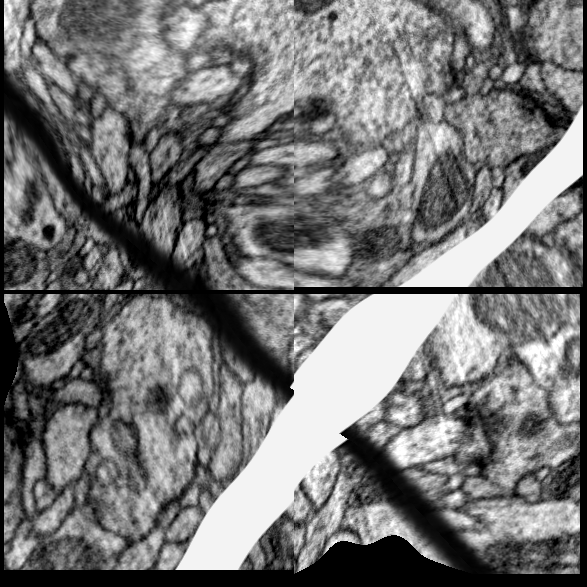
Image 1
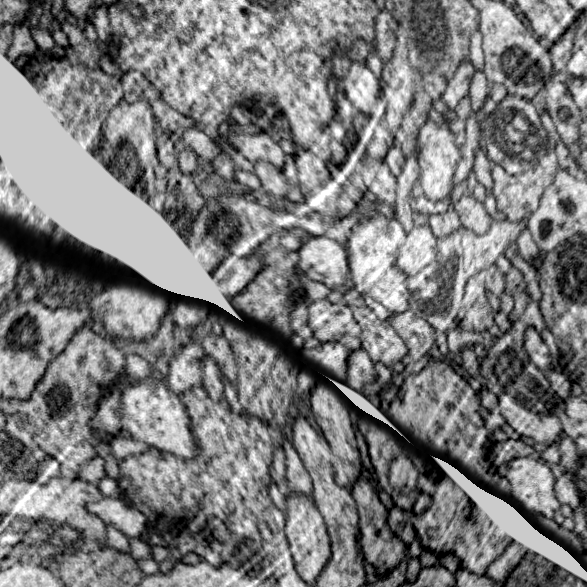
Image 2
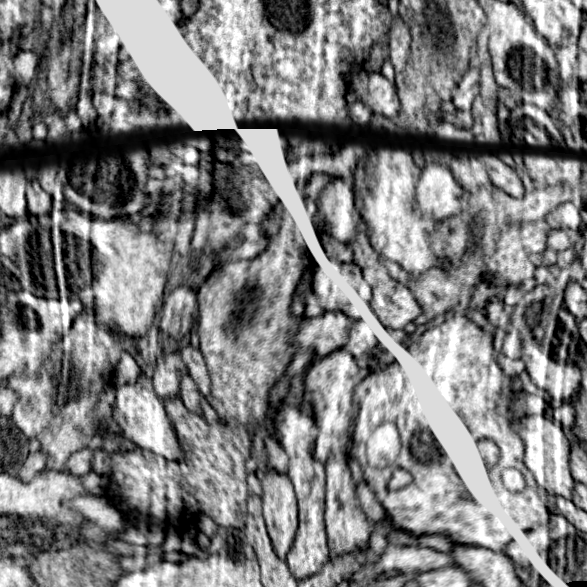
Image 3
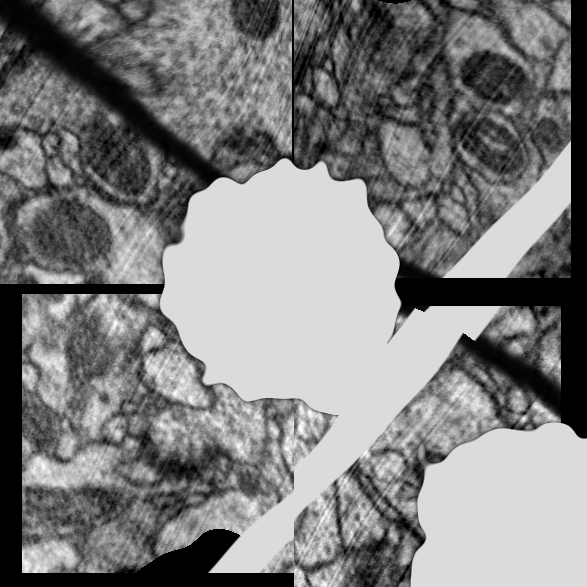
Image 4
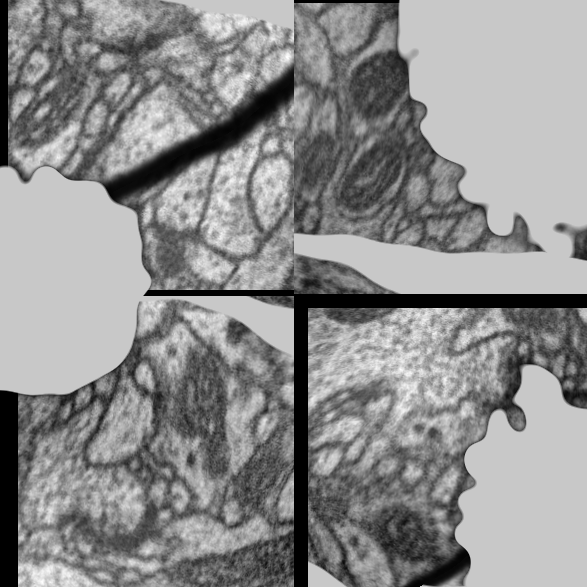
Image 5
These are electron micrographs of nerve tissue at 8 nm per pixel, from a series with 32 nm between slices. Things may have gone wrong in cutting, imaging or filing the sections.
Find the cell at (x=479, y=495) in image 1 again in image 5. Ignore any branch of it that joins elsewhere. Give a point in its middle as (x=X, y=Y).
(x=178, y=498)

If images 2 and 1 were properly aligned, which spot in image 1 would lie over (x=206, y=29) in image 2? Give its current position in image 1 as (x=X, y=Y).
(x=366, y=39)

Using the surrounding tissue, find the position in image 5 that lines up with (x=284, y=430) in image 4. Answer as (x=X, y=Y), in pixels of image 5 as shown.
(x=288, y=177)

